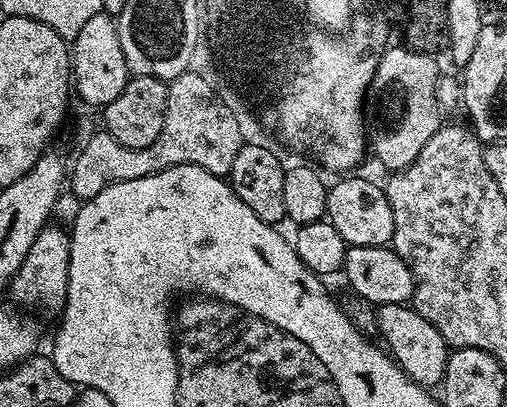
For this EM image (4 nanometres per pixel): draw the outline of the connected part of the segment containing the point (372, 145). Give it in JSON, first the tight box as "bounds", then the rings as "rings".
{"bounds":[365,45,441,172],"rings":[[[406,45],[391,47],[379,56],[379,64],[371,78],[371,85],[367,89],[365,100],[365,130],[367,132],[367,145],[370,154],[375,154],[375,159],[383,167],[388,167],[388,172],[404,171],[407,166],[425,149],[425,141],[433,137],[441,126],[439,120],[439,99],[435,90],[439,87],[439,67],[435,64],[435,55],[426,51],[412,51]]]}

